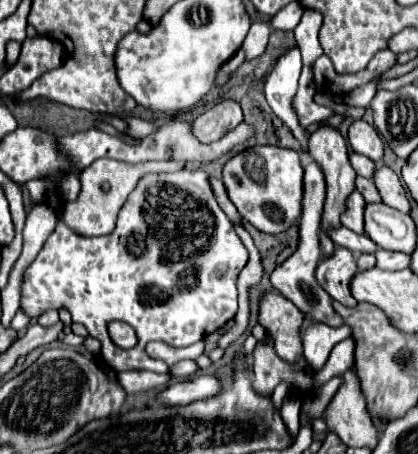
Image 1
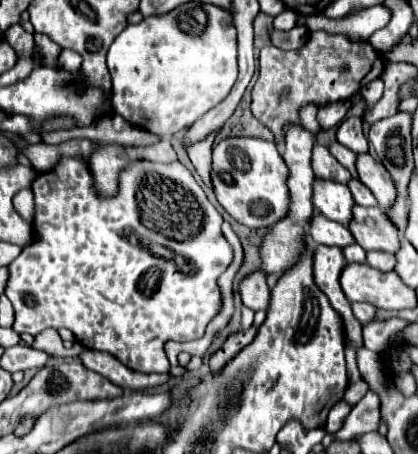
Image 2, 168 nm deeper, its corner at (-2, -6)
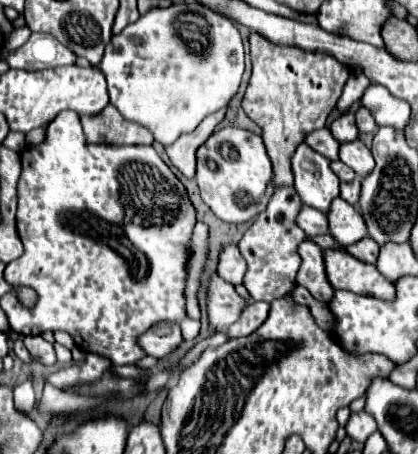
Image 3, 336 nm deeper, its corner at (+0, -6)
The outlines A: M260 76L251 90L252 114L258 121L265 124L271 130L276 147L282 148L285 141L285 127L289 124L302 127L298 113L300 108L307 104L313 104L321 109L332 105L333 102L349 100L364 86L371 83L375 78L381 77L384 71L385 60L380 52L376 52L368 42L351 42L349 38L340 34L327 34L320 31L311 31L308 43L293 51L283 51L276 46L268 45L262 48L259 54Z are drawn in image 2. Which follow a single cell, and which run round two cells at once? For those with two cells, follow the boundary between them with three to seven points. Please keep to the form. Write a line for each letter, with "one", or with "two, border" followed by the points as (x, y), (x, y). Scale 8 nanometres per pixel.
A: one

